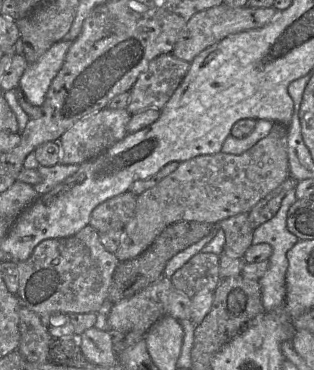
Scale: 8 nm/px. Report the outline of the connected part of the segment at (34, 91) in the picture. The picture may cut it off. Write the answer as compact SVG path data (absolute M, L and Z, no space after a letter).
M72 41L54 43L37 61L29 64L20 78L18 88L34 106L41 107L48 89L60 71Z

